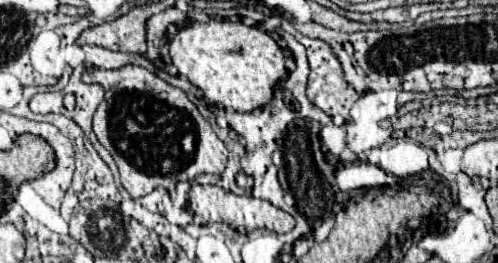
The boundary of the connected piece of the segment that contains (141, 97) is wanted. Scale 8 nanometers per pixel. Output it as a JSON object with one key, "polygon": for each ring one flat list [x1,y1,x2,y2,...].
{"polygon":[[135,64,117,70,93,68,89,82,105,88,105,100,93,116,93,132,117,162,121,184,133,198,181,180,193,180,205,172,221,174,225,170,225,144,183,90]]}

